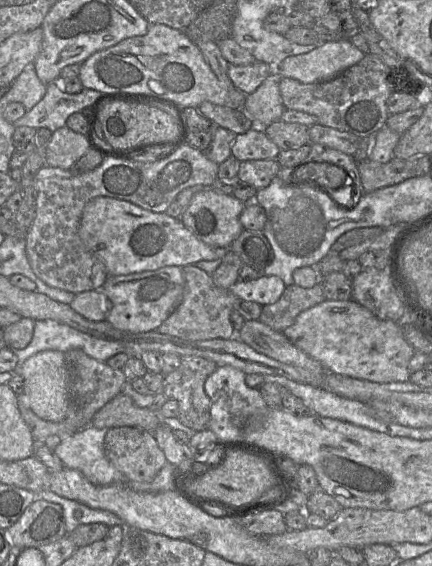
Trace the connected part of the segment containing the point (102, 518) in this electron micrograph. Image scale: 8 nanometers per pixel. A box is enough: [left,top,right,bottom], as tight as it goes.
[35,490,124,534]

